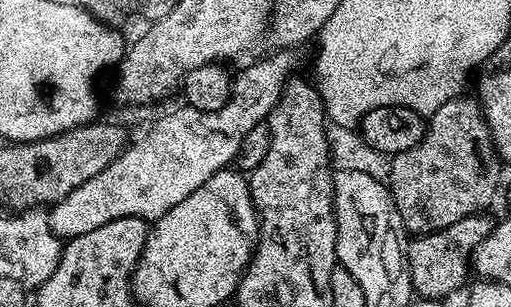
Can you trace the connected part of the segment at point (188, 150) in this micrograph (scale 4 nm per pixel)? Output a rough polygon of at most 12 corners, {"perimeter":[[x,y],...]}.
{"perimeter":[[295,67],[242,68],[221,109],[179,105],[47,211],[66,241],[154,221],[234,160]]}

